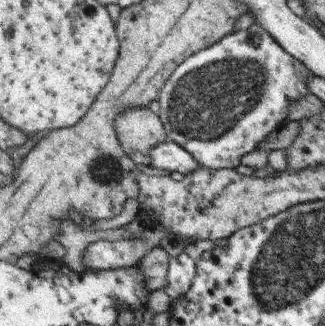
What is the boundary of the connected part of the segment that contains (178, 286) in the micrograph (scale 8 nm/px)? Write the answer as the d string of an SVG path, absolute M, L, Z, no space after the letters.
M182 252L178 257L169 256L168 285L165 290L170 297L177 299L186 295L196 277L196 260Z

